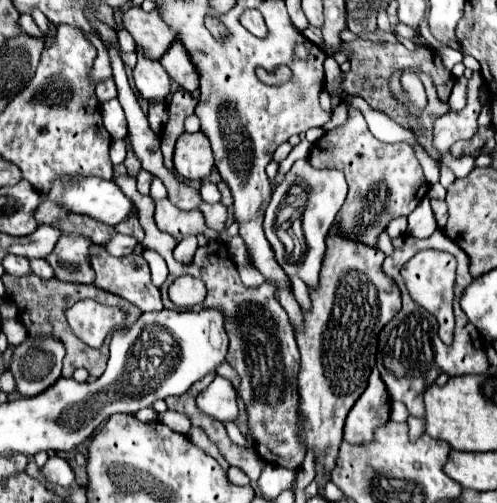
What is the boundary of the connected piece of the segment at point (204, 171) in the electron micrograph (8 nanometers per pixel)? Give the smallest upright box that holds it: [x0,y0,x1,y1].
[174,132,214,182]

